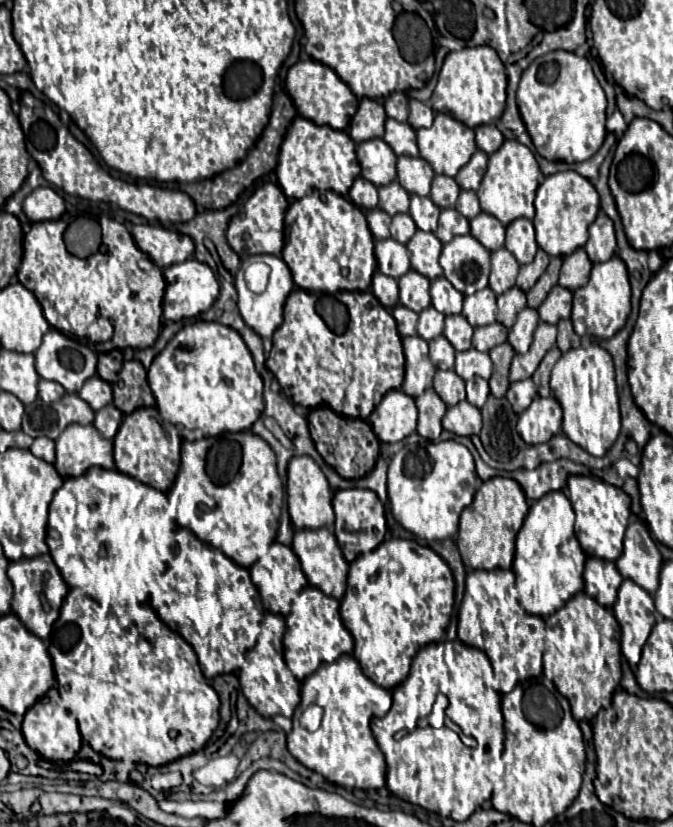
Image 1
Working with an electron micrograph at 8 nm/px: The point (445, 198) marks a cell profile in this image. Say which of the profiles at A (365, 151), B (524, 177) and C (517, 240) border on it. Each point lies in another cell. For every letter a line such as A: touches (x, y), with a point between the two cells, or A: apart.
A: apart
B: apart
C: apart

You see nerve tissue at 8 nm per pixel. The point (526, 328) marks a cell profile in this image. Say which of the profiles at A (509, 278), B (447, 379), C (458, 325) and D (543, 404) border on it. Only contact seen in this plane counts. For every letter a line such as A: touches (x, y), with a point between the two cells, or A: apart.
A: apart
B: apart
C: apart
D: apart

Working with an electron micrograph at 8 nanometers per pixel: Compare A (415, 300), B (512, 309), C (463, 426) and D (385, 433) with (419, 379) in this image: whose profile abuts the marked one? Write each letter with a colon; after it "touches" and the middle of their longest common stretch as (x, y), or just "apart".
A: apart
B: apart
C: apart
D: touches (407, 394)

